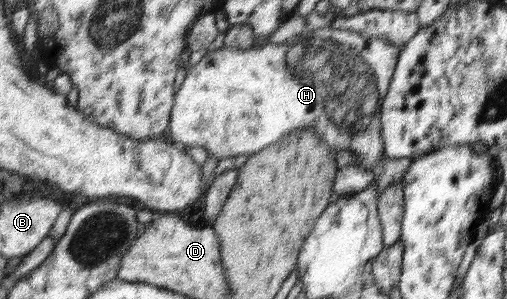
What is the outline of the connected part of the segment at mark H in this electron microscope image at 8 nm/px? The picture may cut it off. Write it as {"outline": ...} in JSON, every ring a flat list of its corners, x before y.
{"outline":[[331,27,301,33,281,45,268,43,245,50,217,48,188,69,172,112,172,140,182,148,206,148,209,158,220,160,241,154,252,155,293,131,315,129,323,140,327,140,328,147,331,144,331,148,335,148,335,152,351,150,358,158,357,165,376,171,376,164,385,158,379,105,389,90,401,51,378,37]]}

